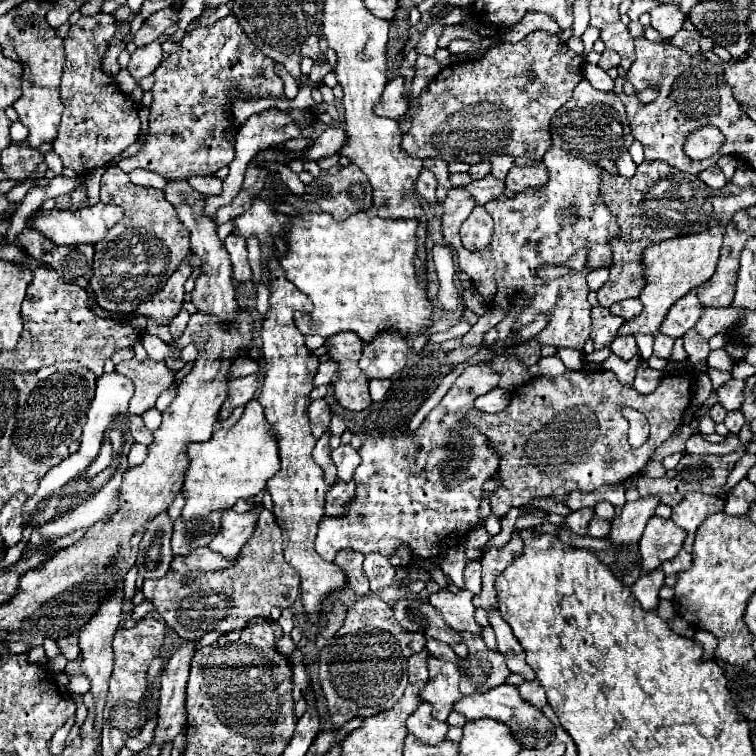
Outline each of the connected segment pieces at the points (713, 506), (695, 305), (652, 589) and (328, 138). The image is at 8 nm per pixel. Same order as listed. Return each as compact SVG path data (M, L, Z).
M702 492L686 494L684 500L672 510L674 524L678 524L680 528L684 528L688 532L686 542L684 542L686 552L692 552L694 534L696 534L698 526L704 522L704 518L718 510L724 510L724 500L720 496L702 494Z
M692 290L668 310L664 324L660 324L660 332L670 338L680 338L680 336L684 336L684 332L694 328L694 324L698 322L702 312L704 312L704 308L700 306L696 292Z
M656 568L634 582L632 594L642 604L642 608L652 610L652 608L658 608L658 590L662 588L662 584L664 584L664 572Z
M326 128L314 142L312 148L304 150L306 160L320 160L326 156L332 156L340 150L340 146L346 142L346 132L342 128Z

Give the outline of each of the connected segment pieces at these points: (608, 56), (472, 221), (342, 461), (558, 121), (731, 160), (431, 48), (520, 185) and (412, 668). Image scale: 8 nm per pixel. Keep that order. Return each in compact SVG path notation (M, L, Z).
M604 50L604 52L602 52L602 58L600 58L600 62L598 62L598 66L600 66L602 70L614 68L614 66L618 66L618 64L620 64L620 56L618 56L616 52L612 52L612 50Z
M476 206L474 212L466 218L466 222L460 228L462 244L468 250L480 250L490 242L492 236L492 218L484 210L484 206Z
M338 446L336 450L332 450L332 462L334 466L338 468L338 478L342 482L350 482L352 476L354 476L354 470L356 466L360 464L360 456L358 452L352 448L352 446Z
M586 78L576 86L574 96L554 114L550 134L554 146L594 162L600 162L604 158L616 160L634 142L620 96L616 96L614 92L600 92L592 88Z
M722 156L718 162L716 162L716 166L720 166L720 168L722 168L722 172L724 172L726 180L730 182L730 178L734 176L734 170L736 170L738 162L736 162L736 158L734 158L734 156Z
M434 22L434 24L430 24L426 30L424 30L424 34L420 36L420 40L418 40L418 44L416 44L416 52L418 54L426 54L426 56L434 56L434 52L438 50L438 38L440 38L440 34L442 34L442 24L440 22Z
M544 162L530 166L514 166L506 176L506 188L512 192L522 192L526 188L542 188L548 182L548 168Z
M426 652L416 654L408 660L408 676L410 676L410 684L414 682L426 682L428 680L428 664L426 664Z

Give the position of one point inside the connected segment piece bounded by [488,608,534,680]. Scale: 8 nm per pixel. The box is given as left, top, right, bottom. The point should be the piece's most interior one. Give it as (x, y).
(508, 646)

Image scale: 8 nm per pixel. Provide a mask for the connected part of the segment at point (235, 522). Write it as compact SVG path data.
M226 510L220 518L220 532L210 542L210 548L226 556L228 560L236 560L242 546L252 536L256 520L258 520L258 514L254 512L238 514L234 510Z

